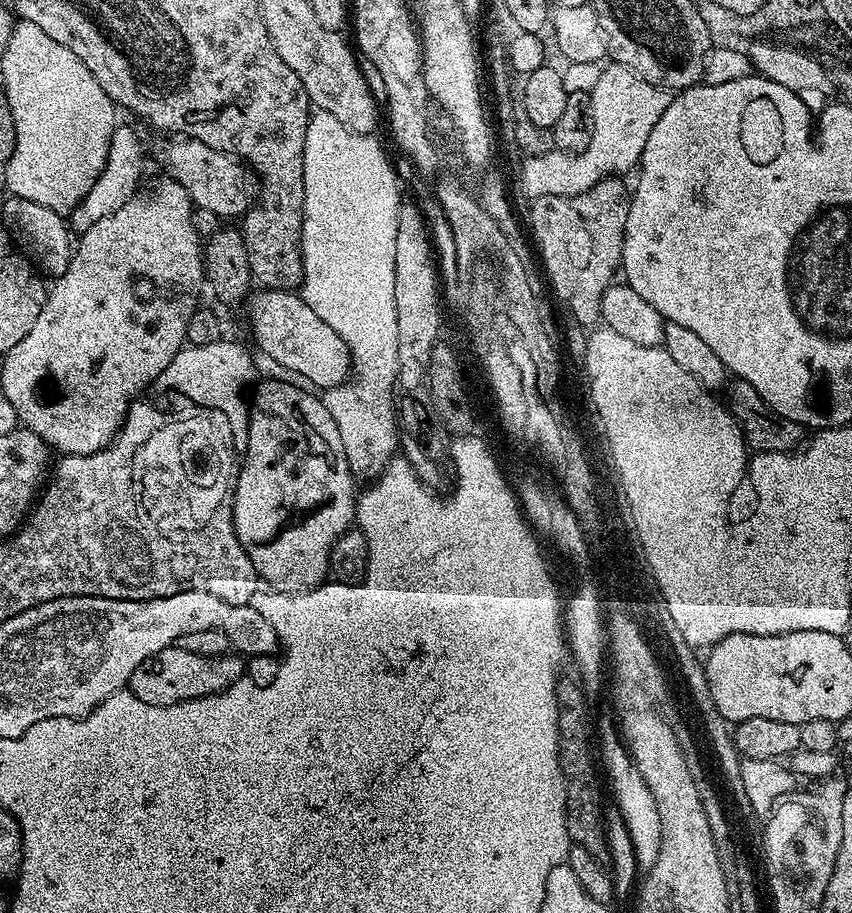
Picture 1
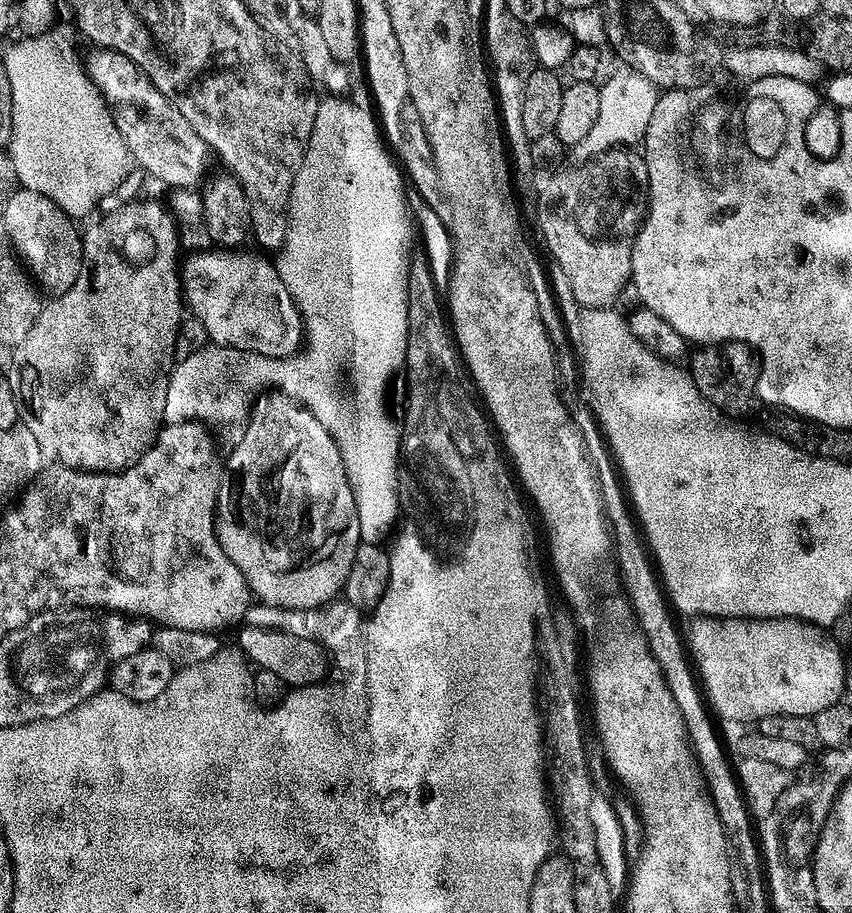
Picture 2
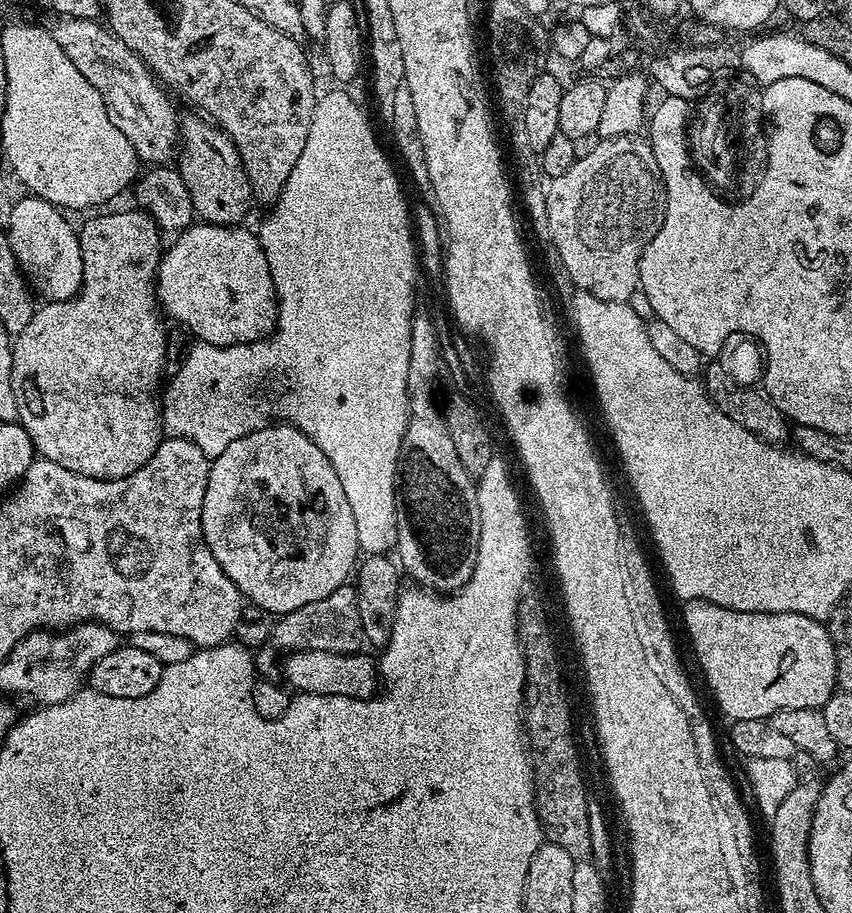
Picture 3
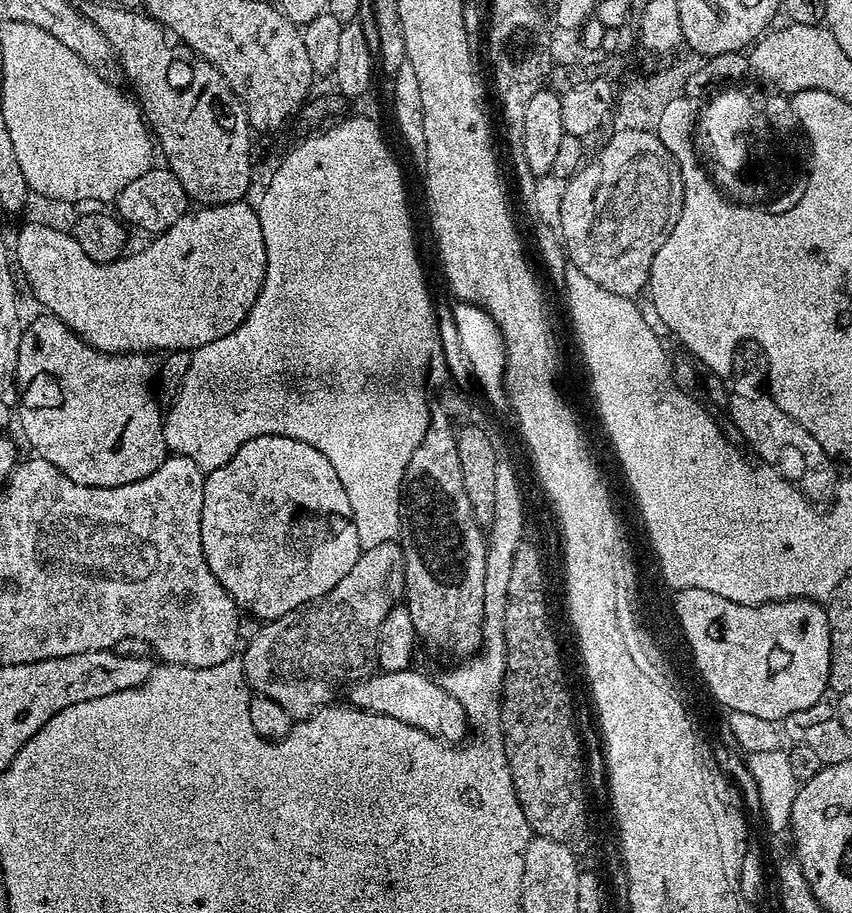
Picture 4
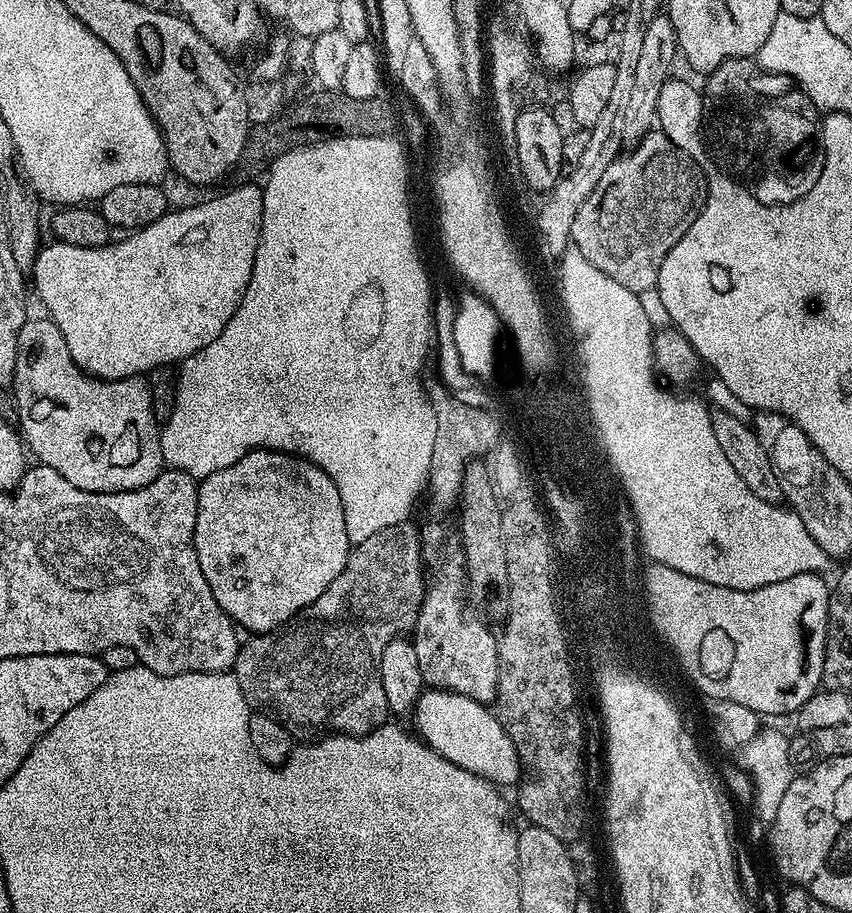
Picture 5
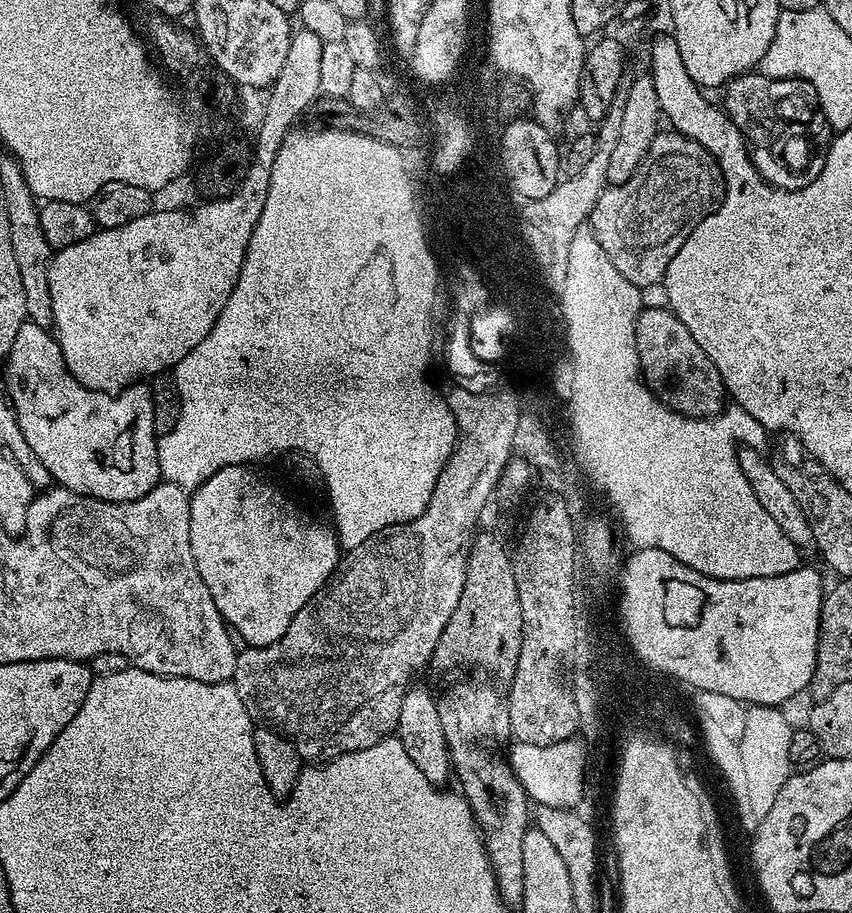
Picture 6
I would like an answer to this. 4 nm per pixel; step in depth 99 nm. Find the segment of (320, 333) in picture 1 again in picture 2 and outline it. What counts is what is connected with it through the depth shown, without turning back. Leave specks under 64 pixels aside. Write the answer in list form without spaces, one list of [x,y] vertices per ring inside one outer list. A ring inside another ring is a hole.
[[[244,250],[196,252],[180,269],[187,311],[206,326],[211,343],[238,352],[290,356],[302,344],[302,317],[275,263]]]

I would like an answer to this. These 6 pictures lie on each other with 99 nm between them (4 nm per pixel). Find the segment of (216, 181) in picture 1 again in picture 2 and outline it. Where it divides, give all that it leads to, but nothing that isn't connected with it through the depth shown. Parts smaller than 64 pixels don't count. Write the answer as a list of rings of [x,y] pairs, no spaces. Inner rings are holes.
[[[92,50],[88,60],[86,56],[86,71],[112,111],[118,134],[122,134],[128,147],[129,157],[135,163],[137,160],[145,173],[148,171],[154,179],[168,184],[169,189],[199,189],[205,183],[204,175],[208,172],[210,157],[207,142],[198,135],[194,126],[190,126],[190,122],[186,122],[186,118],[182,118],[180,111],[152,85],[136,64],[114,52]]]

